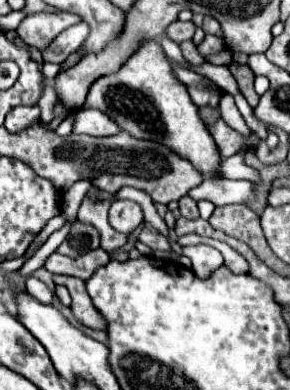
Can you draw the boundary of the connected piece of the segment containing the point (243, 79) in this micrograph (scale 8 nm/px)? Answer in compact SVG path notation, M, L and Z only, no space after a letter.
M231 63L229 69L231 69L233 77L237 79L239 91L243 93L243 97L247 99L247 103L249 103L251 107L257 107L257 103L259 103L259 95L257 95L255 89L253 89L253 77L255 77L253 71L251 71L247 65L239 65L239 63Z

